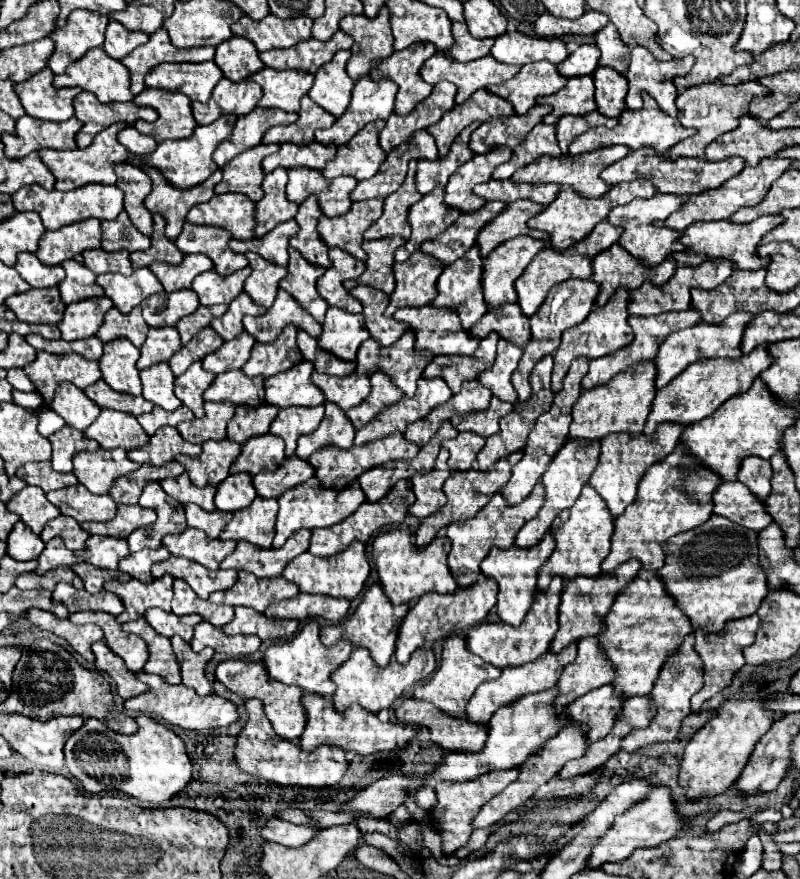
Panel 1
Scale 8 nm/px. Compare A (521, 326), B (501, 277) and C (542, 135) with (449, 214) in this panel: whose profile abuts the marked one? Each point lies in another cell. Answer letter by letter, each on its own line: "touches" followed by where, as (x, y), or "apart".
A: apart
B: apart
C: apart

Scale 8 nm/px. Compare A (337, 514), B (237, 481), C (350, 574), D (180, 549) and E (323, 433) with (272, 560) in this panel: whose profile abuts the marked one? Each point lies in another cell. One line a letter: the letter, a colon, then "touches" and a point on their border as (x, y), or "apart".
A: touches (290, 537)
B: apart
C: touches (291, 561)
D: touches (228, 555)
E: apart

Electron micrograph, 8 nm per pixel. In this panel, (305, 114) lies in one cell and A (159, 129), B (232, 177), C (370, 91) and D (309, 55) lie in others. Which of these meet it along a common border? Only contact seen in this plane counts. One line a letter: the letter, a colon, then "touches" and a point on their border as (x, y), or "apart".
A: apart
B: touches (270, 143)
C: touches (322, 129)
D: apart

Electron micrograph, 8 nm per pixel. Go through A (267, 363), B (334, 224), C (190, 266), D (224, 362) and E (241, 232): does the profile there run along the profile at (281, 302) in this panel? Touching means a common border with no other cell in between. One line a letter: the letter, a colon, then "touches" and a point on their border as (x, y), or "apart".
A: touches (279, 334)
B: apart
C: apart
D: touches (251, 335)
E: apart

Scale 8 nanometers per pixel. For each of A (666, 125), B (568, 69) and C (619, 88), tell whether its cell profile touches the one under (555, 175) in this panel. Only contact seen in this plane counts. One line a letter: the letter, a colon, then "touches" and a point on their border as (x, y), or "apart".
A: touches (600, 148)
B: apart
C: apart

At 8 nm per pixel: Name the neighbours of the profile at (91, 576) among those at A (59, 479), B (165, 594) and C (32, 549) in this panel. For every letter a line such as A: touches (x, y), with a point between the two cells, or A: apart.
A: apart
B: touches (115, 579)
C: apart

